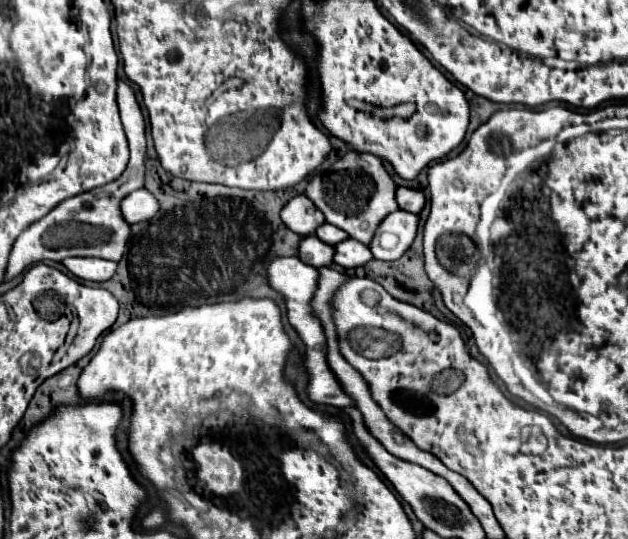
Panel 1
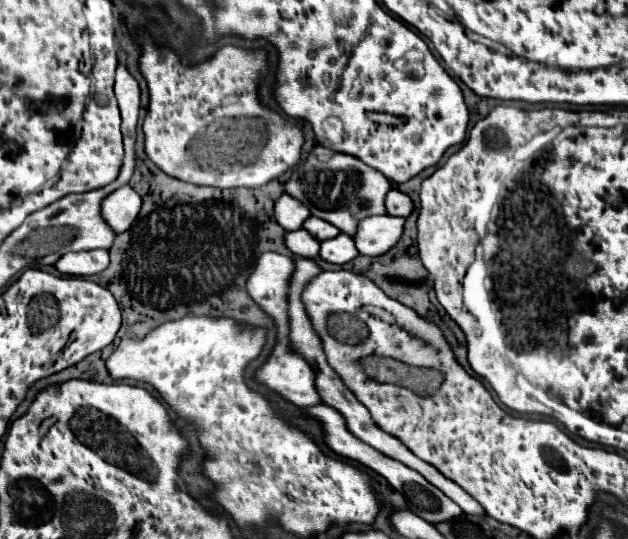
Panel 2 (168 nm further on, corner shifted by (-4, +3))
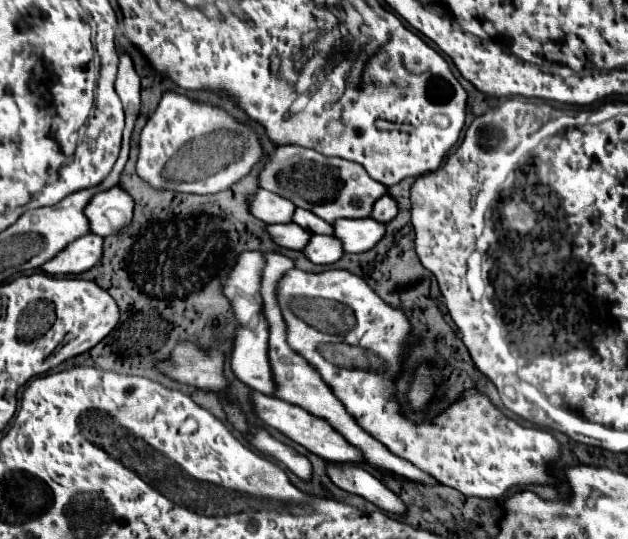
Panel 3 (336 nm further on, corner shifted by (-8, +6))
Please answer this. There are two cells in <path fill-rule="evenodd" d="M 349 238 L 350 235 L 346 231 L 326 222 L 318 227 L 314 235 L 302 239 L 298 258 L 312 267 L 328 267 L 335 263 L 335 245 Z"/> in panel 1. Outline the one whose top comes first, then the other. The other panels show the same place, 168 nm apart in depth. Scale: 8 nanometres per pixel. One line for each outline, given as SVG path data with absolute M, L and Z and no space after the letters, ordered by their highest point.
M327 222L318 227L315 234L320 241L333 246L335 246L337 243L342 243L342 241L345 241L345 239L350 238L350 235L348 235L346 231Z
M316 234L308 235L302 239L299 245L298 258L312 267L328 267L335 263L335 246L320 241Z

